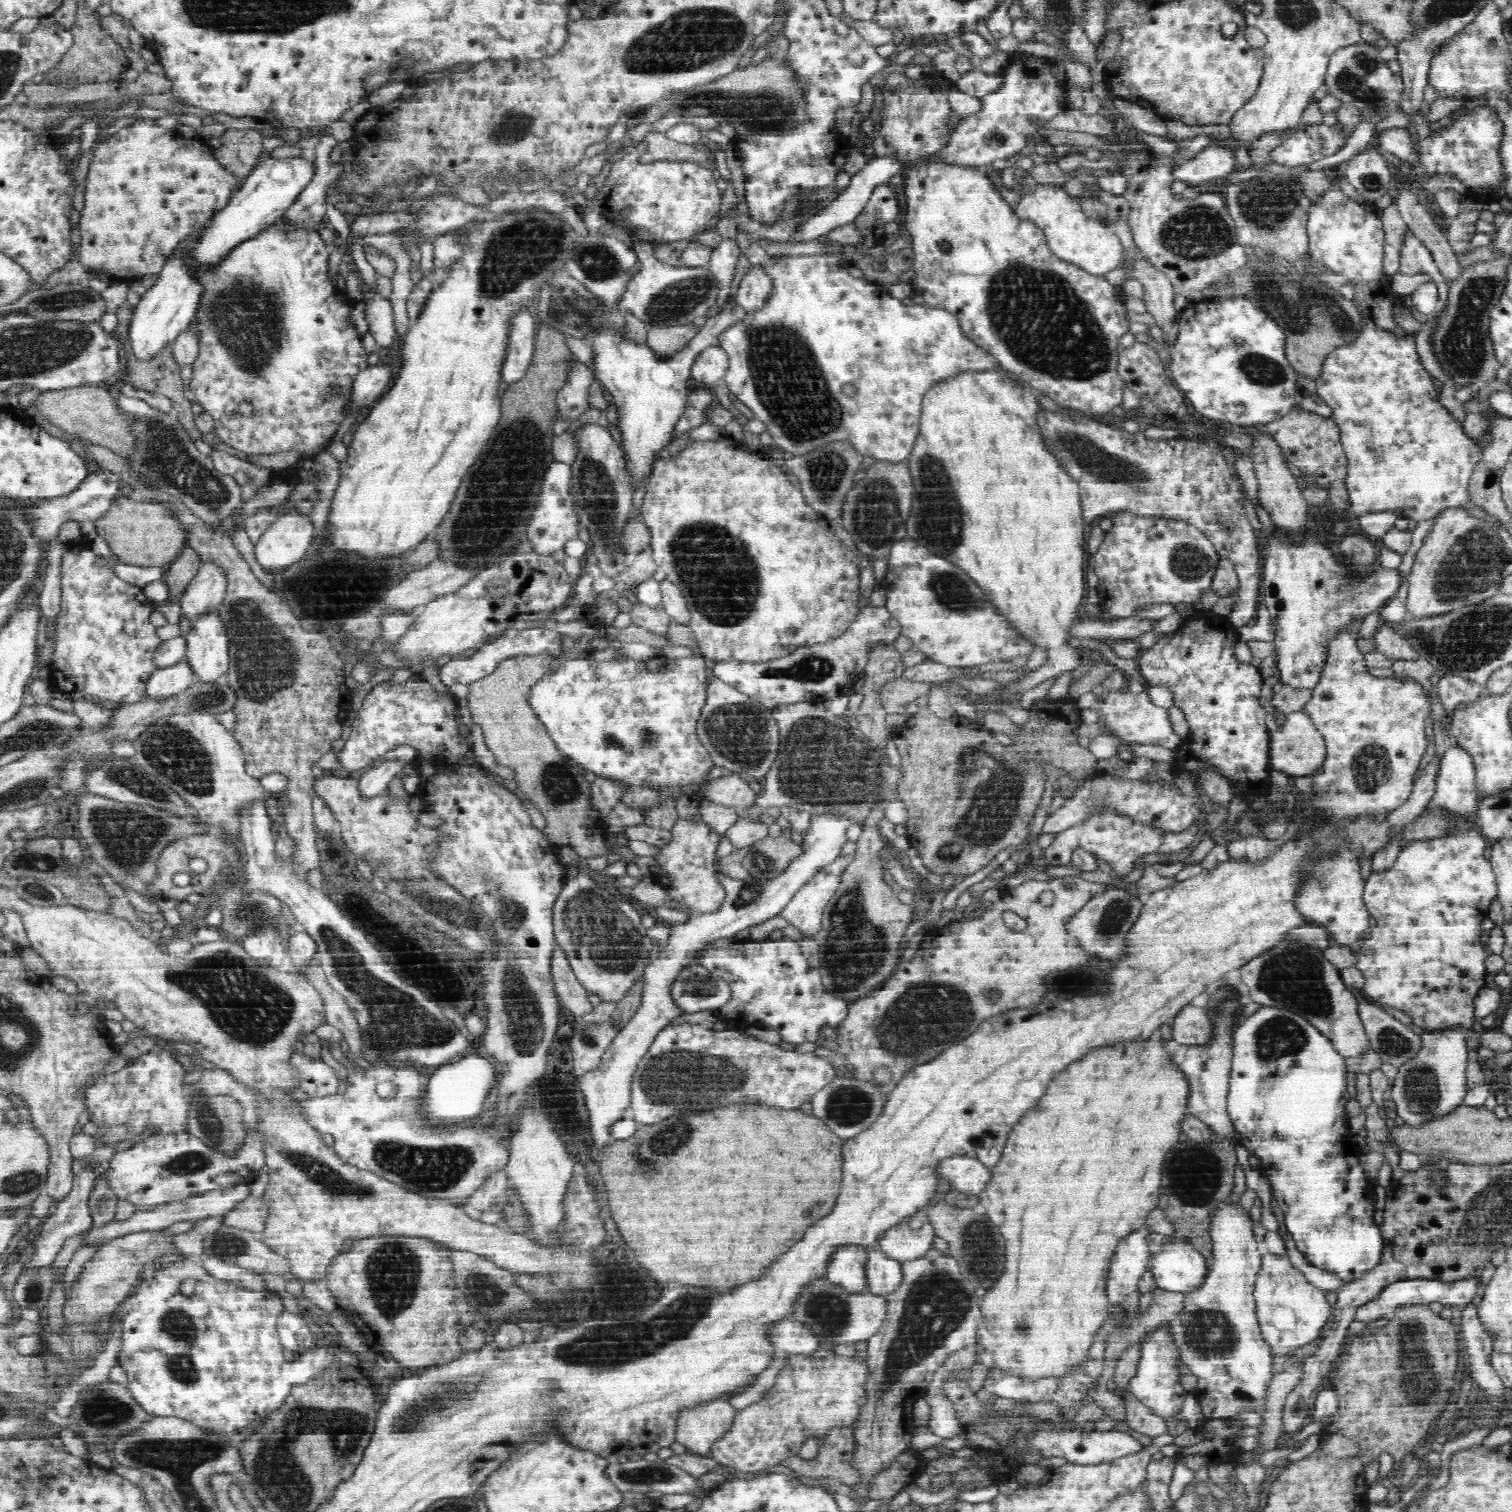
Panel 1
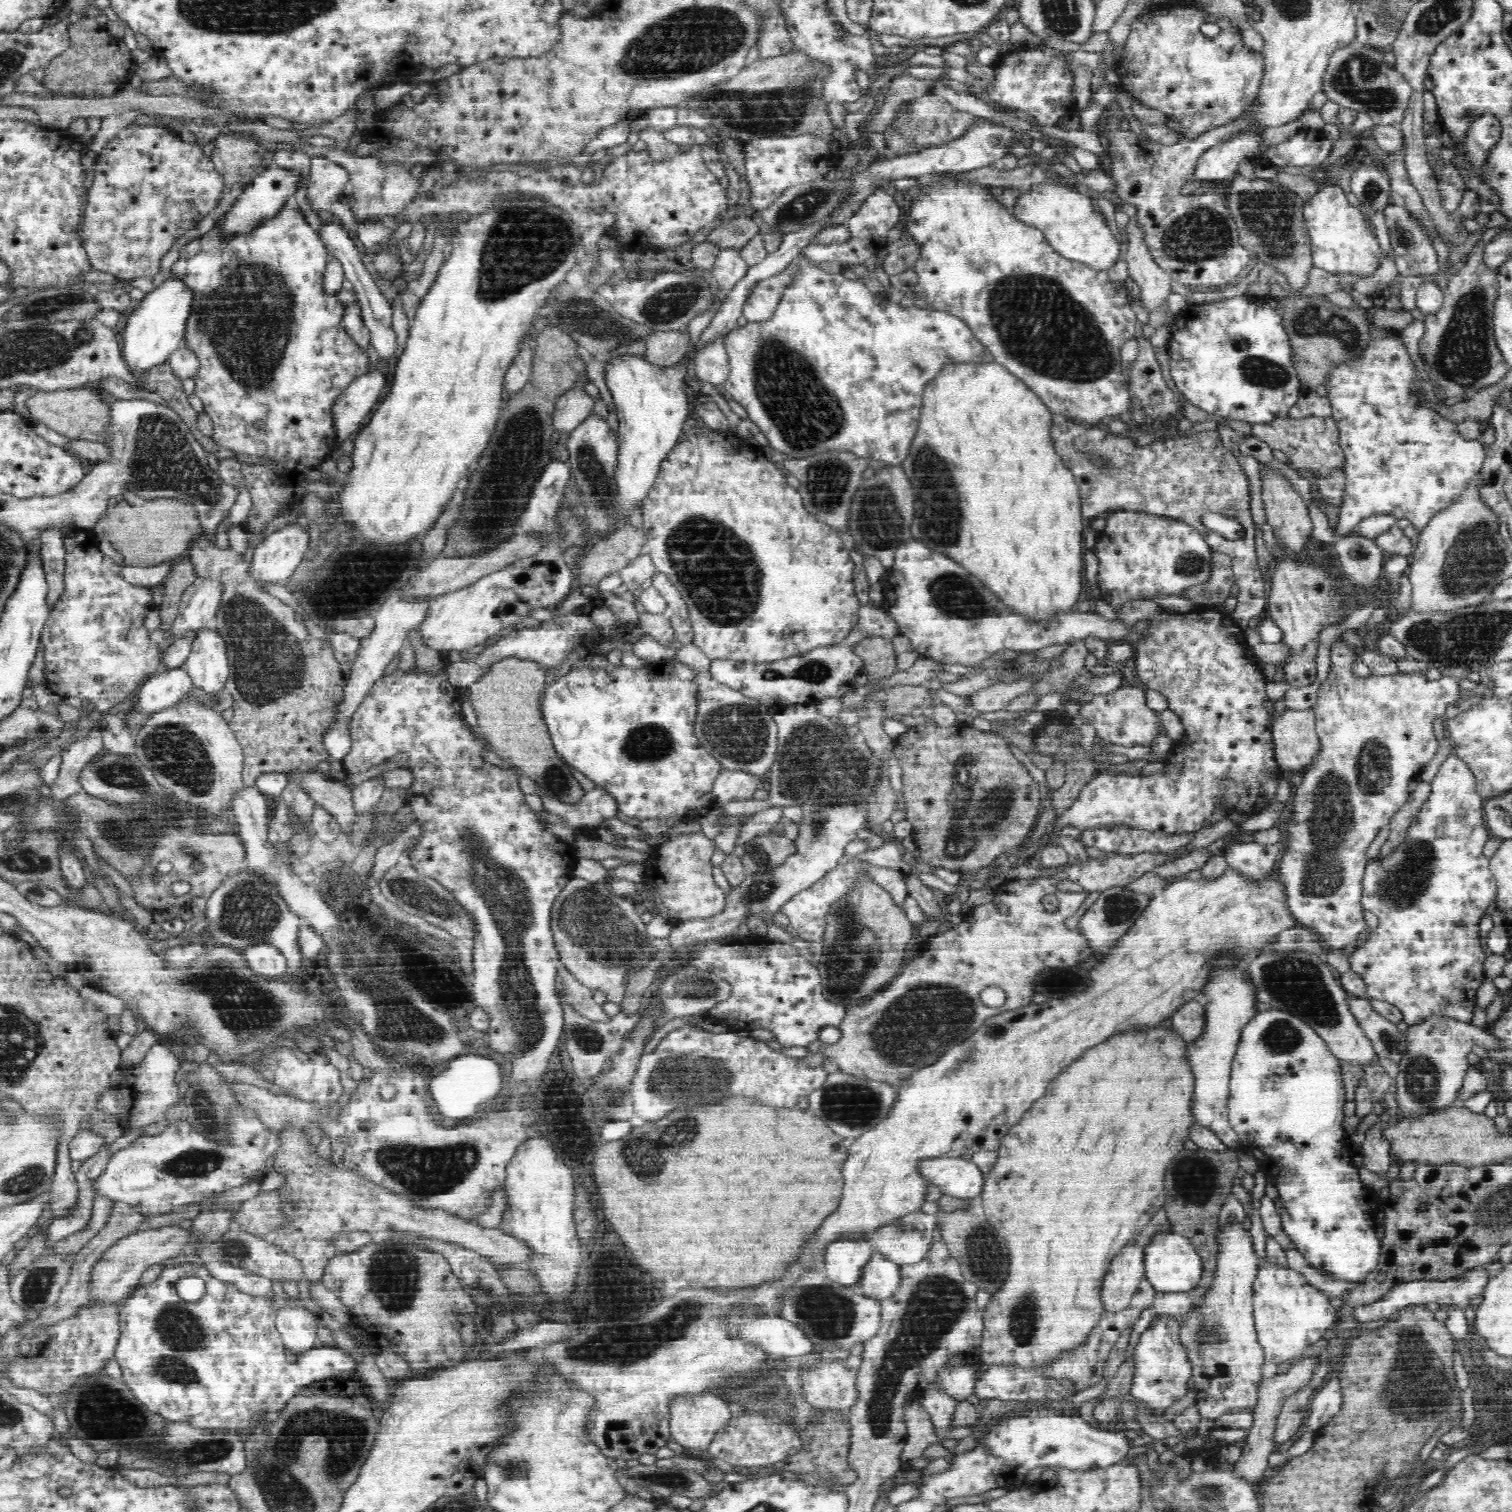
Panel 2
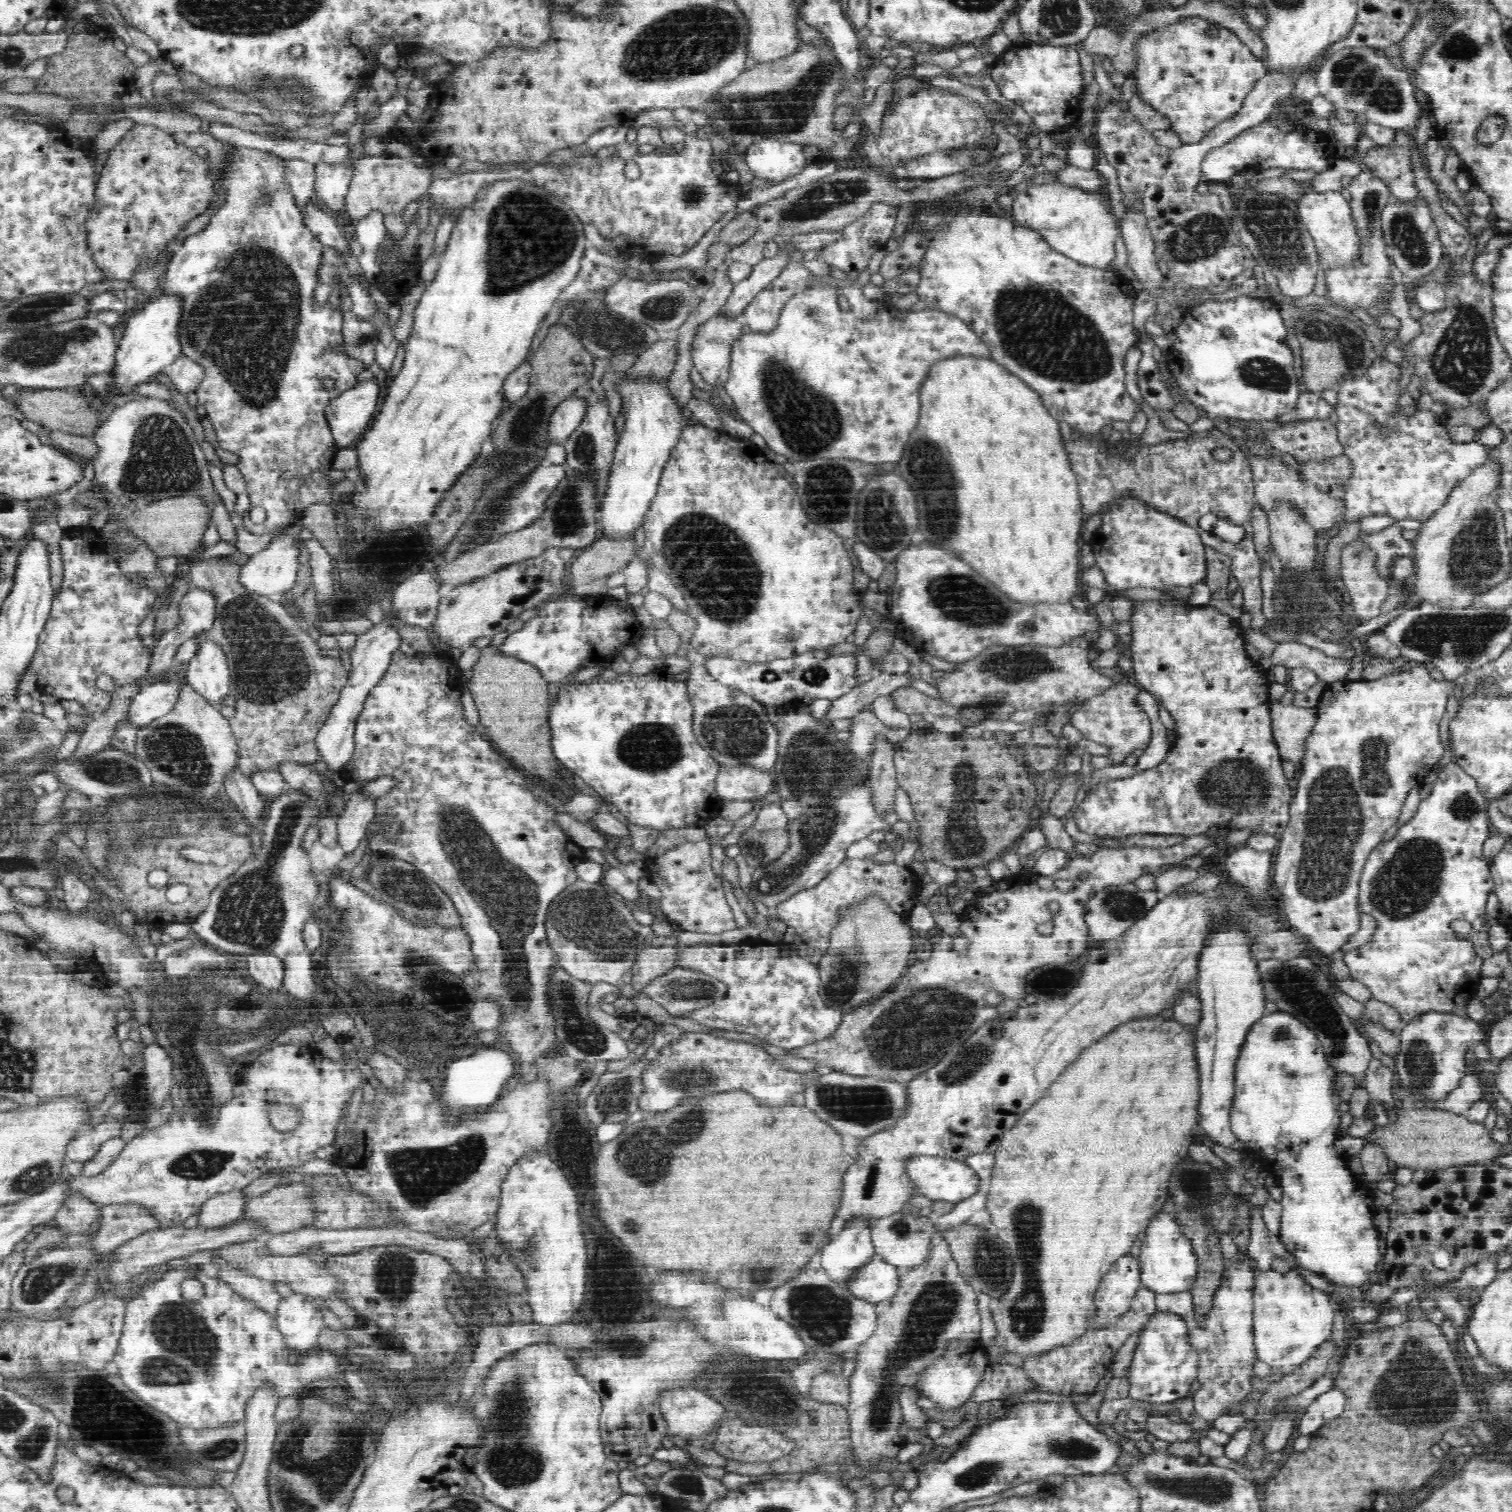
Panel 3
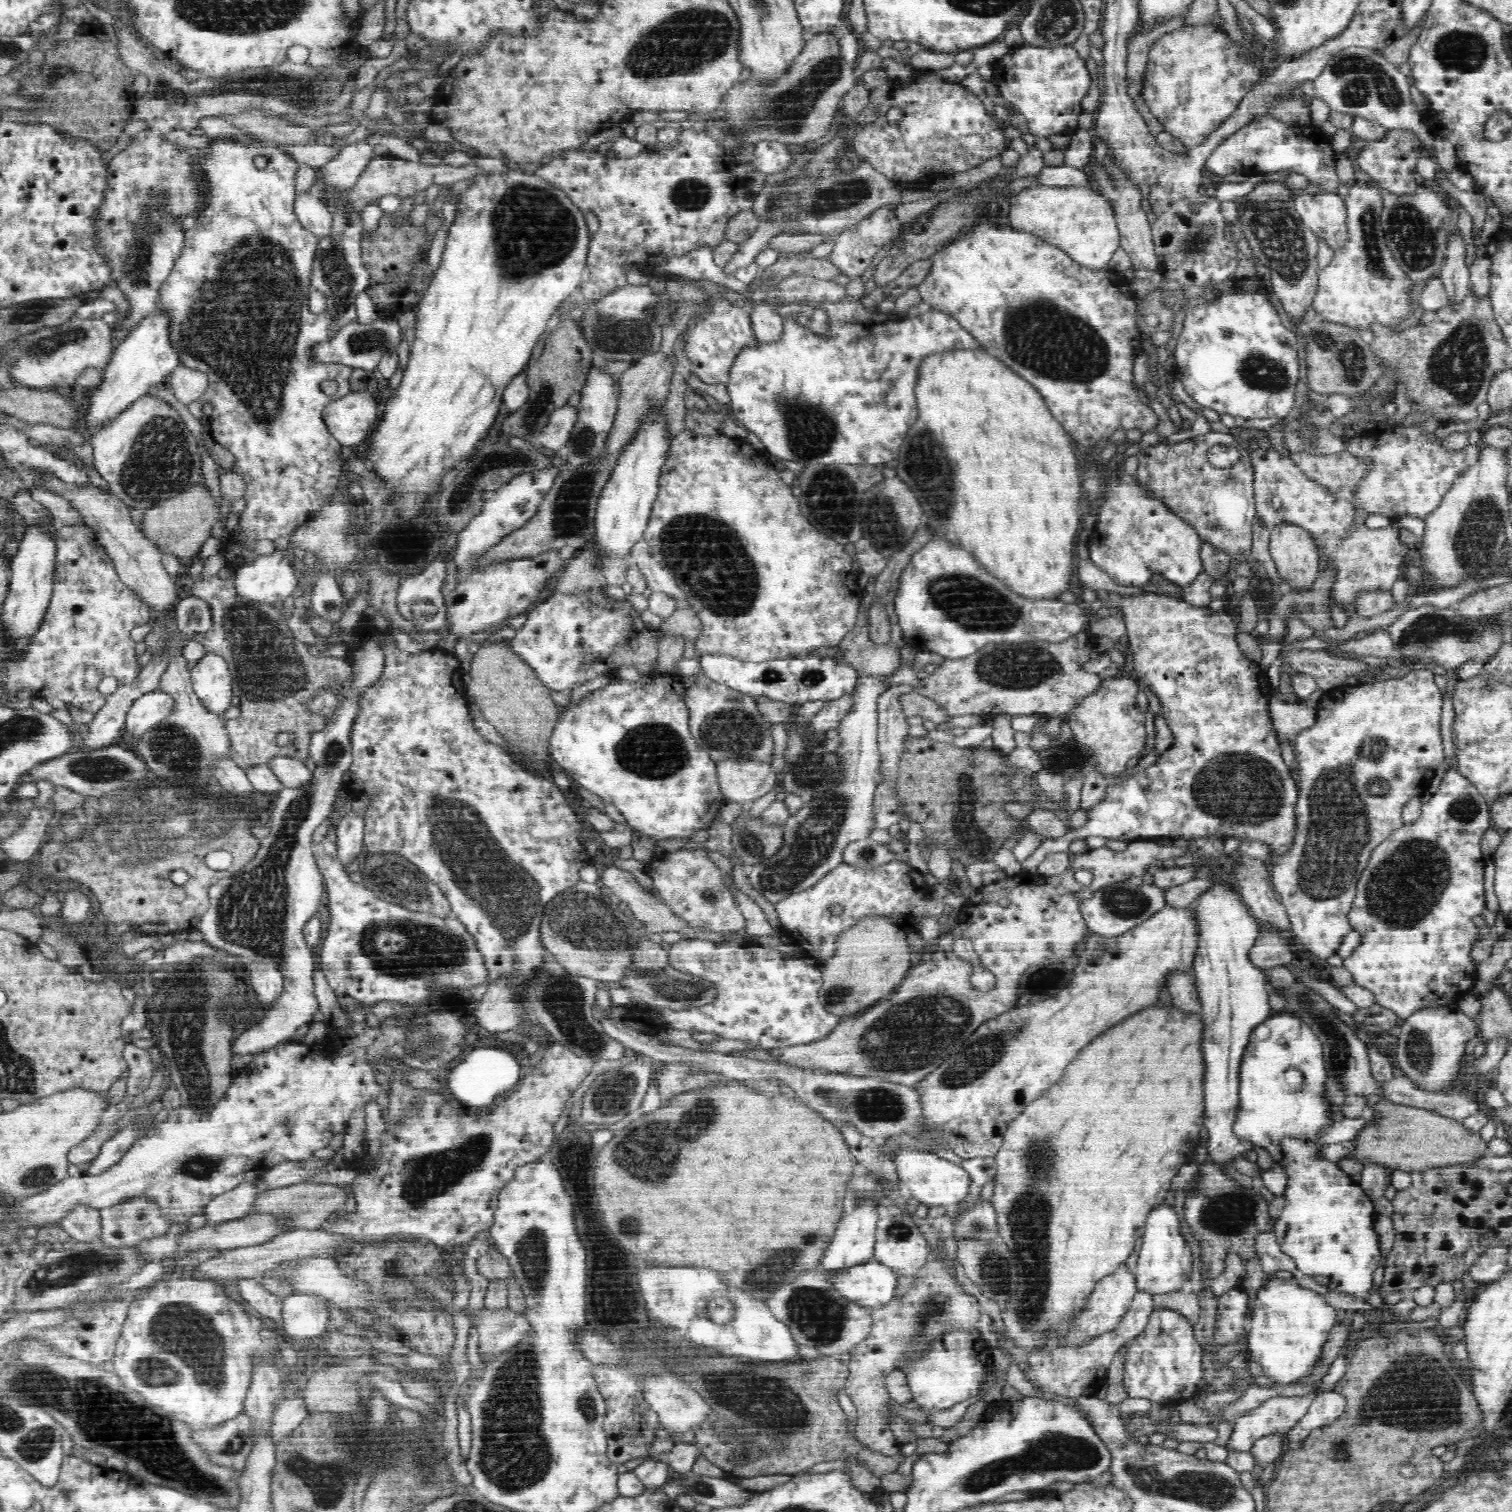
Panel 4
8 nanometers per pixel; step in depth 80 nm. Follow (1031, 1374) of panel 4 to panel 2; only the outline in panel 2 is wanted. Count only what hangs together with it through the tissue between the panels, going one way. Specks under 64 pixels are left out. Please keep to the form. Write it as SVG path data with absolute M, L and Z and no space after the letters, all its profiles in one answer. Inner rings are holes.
M1144 1278L1140 1282L1136 1295L1131 1299L1130 1307L1128 1309L1116 1313L1106 1312L1103 1315L1103 1319L1096 1324L1095 1330L1091 1332L1091 1335L1087 1336L1087 1343L1084 1344L1083 1347L1078 1351L1073 1351L1067 1356L1064 1356L1056 1363L1051 1364L1050 1367L1045 1367L1038 1371L1041 1371L1041 1375L1046 1378L1055 1377L1056 1380L1071 1380L1080 1390L1094 1386L1096 1382L1102 1380L1102 1374L1104 1374L1104 1367L1110 1356L1110 1351L1118 1342L1118 1338L1122 1336L1122 1332L1128 1327L1133 1327L1140 1318L1140 1314L1142 1314L1143 1310L1152 1309L1156 1294L1157 1292L1154 1289L1154 1286L1150 1285L1150 1282Z

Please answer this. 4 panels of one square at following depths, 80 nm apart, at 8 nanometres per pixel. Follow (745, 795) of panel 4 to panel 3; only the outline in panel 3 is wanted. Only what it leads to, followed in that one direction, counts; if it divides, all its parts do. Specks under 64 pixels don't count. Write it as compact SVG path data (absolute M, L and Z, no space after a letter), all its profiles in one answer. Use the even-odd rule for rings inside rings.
M720 765L716 778L716 794L723 801L754 801L772 792L771 771L754 767Z

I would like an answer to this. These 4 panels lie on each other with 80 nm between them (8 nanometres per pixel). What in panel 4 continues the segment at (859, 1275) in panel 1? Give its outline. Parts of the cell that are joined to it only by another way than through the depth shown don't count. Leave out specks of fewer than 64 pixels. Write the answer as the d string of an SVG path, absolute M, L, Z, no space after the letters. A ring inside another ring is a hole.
M864 1200L864 1206L860 1208L852 1208L842 1222L836 1228L836 1234L828 1246L828 1250L824 1252L824 1258L821 1260L820 1267L829 1272L829 1274L840 1274L844 1270L858 1267L865 1262L868 1262L873 1257L874 1247L876 1244L876 1226L880 1220L882 1208L875 1206L875 1202Z

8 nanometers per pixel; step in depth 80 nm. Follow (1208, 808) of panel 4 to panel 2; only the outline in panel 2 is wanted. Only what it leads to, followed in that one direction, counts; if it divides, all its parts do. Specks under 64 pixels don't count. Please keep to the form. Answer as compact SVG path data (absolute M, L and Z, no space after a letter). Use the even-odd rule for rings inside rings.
M1213 607L1195 608L1184 614L1161 613L1142 620L1140 627L1146 627L1148 632L1133 644L1134 672L1145 689L1159 692L1167 700L1168 710L1178 714L1184 726L1183 736L1169 751L1162 772L1147 776L1112 775L1106 771L1104 774L1097 773L1050 828L1058 830L1073 826L1084 830L1100 826L1110 828L1123 823L1136 829L1151 829L1172 835L1198 833L1214 814L1217 803L1224 803L1229 810L1228 817L1237 823L1272 806L1276 802L1282 770L1274 758L1271 720L1264 706L1267 681L1261 666L1244 653L1247 647L1245 631L1233 622L1230 615Z

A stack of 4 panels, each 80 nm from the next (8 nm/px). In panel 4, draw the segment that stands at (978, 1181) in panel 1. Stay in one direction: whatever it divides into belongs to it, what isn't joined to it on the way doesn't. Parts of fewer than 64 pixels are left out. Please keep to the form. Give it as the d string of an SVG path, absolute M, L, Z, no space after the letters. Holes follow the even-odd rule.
M902 1150L891 1157L898 1180L910 1190L910 1196L919 1204L955 1207L970 1190L970 1175L961 1167L936 1156L933 1152Z

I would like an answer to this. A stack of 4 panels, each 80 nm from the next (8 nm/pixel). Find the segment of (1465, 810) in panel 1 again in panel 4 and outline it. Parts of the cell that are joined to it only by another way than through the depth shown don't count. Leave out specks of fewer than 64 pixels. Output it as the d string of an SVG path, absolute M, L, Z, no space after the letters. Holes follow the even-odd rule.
M1453 765L1444 774L1436 793L1432 794L1431 800L1422 805L1422 814L1416 822L1397 829L1383 844L1380 844L1368 860L1366 869L1362 872L1353 906L1350 910L1349 919L1356 932L1362 934L1362 944L1354 950L1354 953L1343 962L1346 970L1352 973L1355 984L1363 986L1372 992L1375 1002L1393 1010L1400 1018L1406 1020L1408 1016L1418 1010L1428 1007L1452 1006L1452 1002L1460 1002L1464 996L1470 994L1474 982L1476 982L1476 964L1470 958L1478 929L1472 922L1474 916L1480 916L1486 908L1486 897L1484 897L1484 870L1485 862L1482 858L1481 839L1484 833L1491 828L1490 802L1478 792L1478 789L1462 776Z

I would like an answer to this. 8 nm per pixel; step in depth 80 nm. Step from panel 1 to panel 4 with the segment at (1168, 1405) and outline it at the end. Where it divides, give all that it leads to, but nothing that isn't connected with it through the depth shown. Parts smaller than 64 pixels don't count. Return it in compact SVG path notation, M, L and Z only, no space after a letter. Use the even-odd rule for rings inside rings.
M1156 1307L1150 1316L1146 1329L1124 1348L1124 1374L1122 1386L1130 1398L1147 1398L1153 1402L1172 1405L1175 1402L1188 1402L1196 1394L1196 1384L1200 1382L1204 1349L1193 1335L1193 1326L1178 1312Z

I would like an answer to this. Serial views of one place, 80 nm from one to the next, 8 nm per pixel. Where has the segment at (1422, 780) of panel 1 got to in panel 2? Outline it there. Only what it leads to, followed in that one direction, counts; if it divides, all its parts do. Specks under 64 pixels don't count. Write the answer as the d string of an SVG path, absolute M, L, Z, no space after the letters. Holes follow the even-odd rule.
M1420 781L1413 794L1409 796L1410 800L1408 800L1407 804L1404 804L1400 811L1391 817L1392 821L1389 824L1391 829L1390 836L1382 846L1378 857L1383 859L1386 856L1390 856L1390 854L1394 854L1396 846L1406 840L1406 834L1408 834L1408 829L1414 822L1414 816L1422 810L1430 793L1431 784Z

